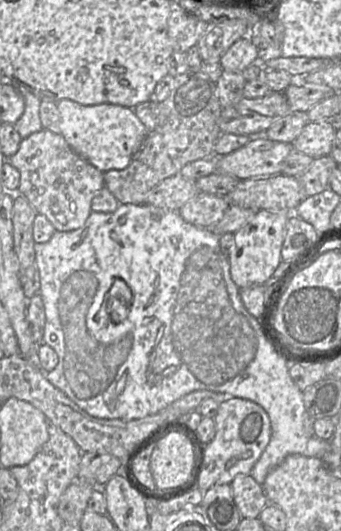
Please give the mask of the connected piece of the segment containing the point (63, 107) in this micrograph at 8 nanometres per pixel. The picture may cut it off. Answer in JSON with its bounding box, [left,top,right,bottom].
[57,99,148,173]

